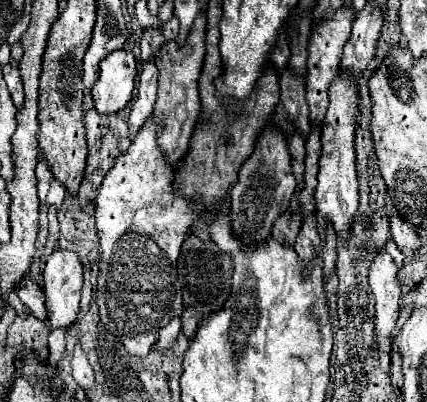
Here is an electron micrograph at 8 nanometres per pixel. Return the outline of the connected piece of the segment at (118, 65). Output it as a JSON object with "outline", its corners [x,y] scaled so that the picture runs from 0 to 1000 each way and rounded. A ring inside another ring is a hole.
{"outline":[[[276,124],[248,139],[234,159],[234,194],[220,209],[220,264],[234,284],[267,284],[300,264],[319,199],[319,144],[300,124]]]}

